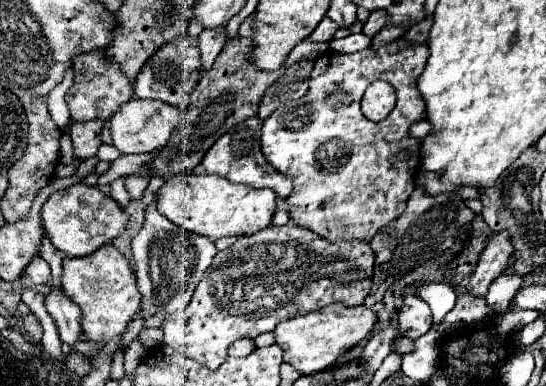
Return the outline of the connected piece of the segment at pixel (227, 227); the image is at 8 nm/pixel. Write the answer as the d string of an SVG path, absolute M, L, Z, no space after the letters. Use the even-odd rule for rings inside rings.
M181 173L169 177L161 187L159 213L169 221L181 225L187 231L219 239L225 235L251 235L267 225L275 213L277 195L271 189L255 189L249 185L237 185L219 175L193 175Z

